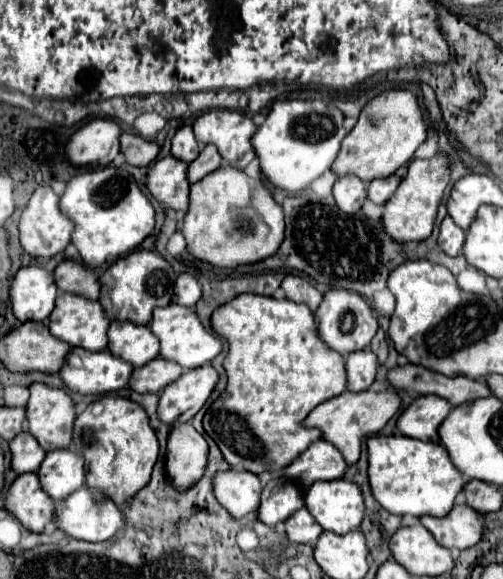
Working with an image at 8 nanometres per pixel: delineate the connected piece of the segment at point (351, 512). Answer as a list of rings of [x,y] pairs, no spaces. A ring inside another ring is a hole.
[[[347,480],[313,482],[305,490],[303,502],[315,522],[335,534],[357,530],[363,520],[363,494]]]

